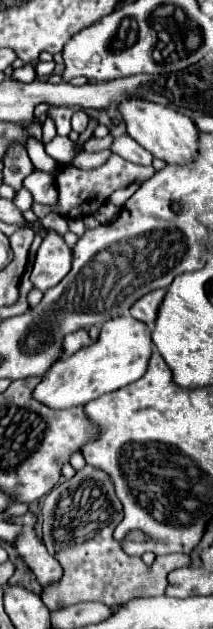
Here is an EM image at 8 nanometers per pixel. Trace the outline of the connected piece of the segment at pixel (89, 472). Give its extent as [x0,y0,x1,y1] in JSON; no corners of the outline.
[41,466,191,612]

